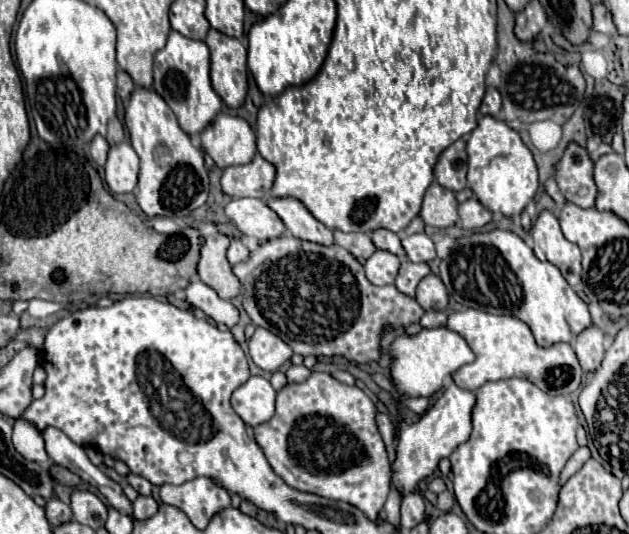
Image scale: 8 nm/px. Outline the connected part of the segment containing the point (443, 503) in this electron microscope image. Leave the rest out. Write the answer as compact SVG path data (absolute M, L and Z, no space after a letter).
M445 490L445 492L441 492L439 498L437 498L437 508L439 508L441 512L449 512L451 506L453 506L453 502L455 502L453 492L451 492L451 490Z

